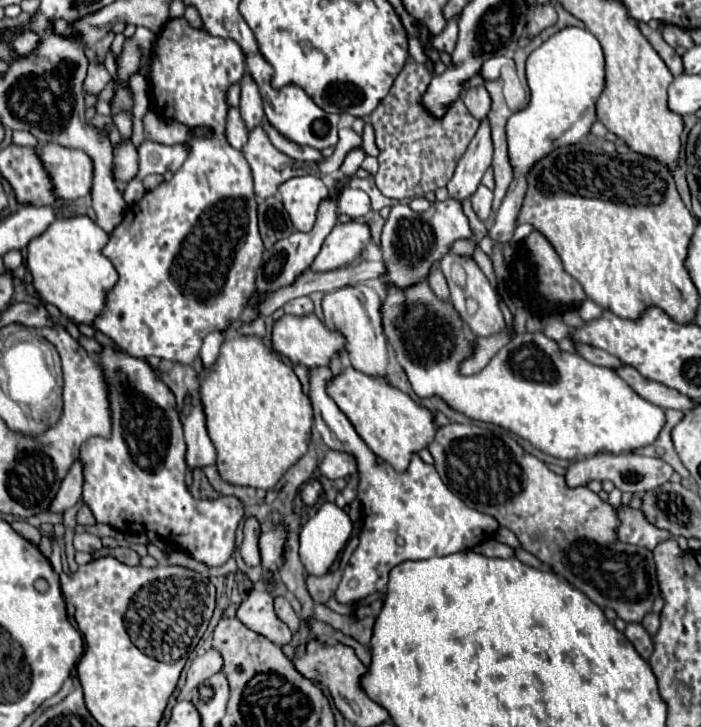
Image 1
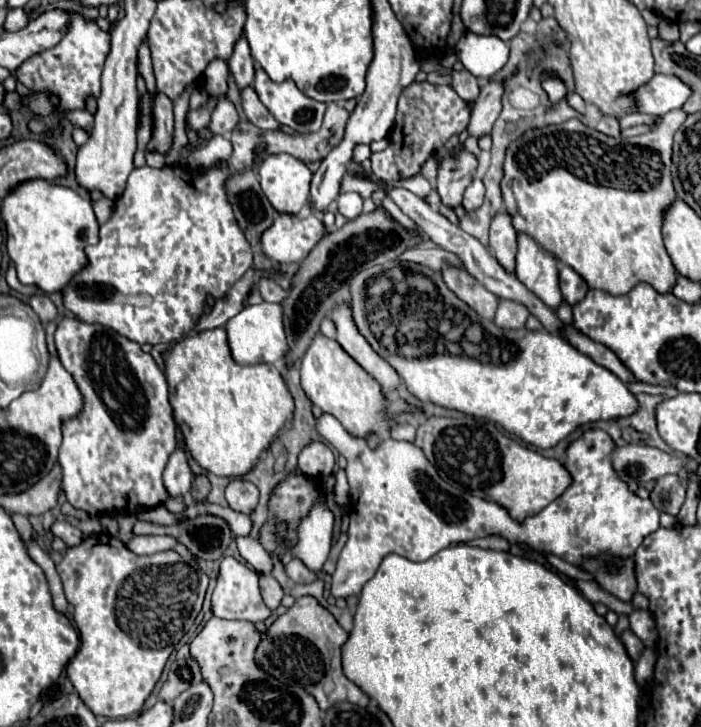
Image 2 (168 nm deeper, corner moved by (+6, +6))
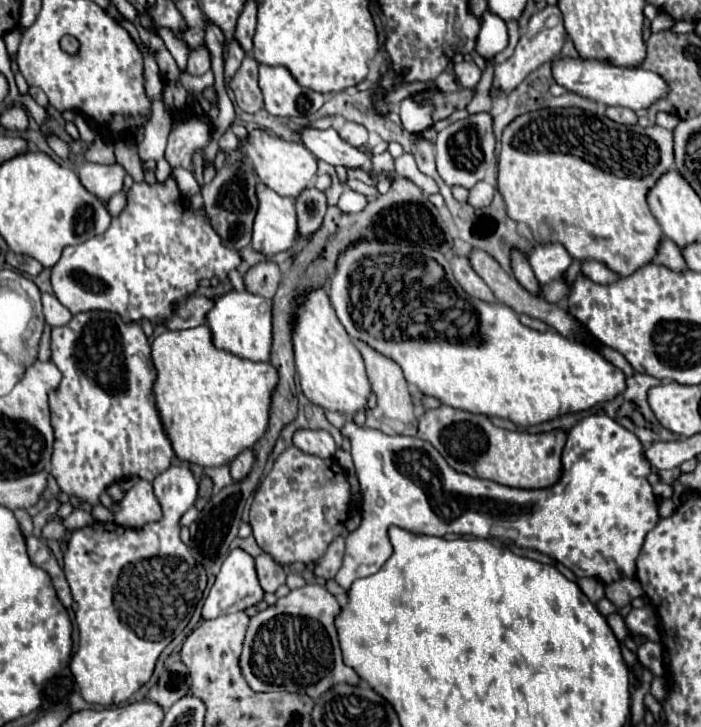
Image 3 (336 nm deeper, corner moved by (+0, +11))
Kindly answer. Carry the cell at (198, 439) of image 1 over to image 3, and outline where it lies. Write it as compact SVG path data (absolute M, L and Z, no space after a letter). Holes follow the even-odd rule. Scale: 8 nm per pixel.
M170 466L154 478L154 494L162 506L162 518L142 528L124 528L114 522L94 522L72 530L68 552L64 554L64 574L76 602L76 624L80 632L78 650L70 660L70 670L80 692L90 704L122 704L152 676L160 652L188 624L202 592L206 572L192 558L188 546L180 540L180 516L194 504L198 484L184 466Z

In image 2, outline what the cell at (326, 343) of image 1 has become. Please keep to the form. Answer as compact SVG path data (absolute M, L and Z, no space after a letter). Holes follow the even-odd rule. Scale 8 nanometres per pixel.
M276 303L246 305L236 317L232 317L226 323L226 333L228 333L232 357L242 365L276 363L284 359L284 353L288 353L288 343L284 333L284 309L282 305Z

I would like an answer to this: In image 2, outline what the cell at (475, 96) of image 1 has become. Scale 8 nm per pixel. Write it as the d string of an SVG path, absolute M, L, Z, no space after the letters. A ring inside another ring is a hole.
M454 71L454 81L452 81L452 87L454 91L466 101L466 103L472 103L476 101L476 97L480 95L480 81L470 75L468 71Z

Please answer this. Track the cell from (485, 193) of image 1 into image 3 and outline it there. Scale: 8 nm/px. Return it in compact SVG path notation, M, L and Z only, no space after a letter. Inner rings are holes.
M478 182L472 190L470 190L470 198L468 204L474 208L486 208L486 204L490 204L494 198L494 186L488 182Z

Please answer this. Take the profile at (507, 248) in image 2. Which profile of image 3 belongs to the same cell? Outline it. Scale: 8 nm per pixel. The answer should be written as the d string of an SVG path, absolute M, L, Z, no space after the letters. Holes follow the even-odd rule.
M518 250L512 252L512 268L514 268L516 280L518 280L530 294L536 294L536 296L538 296L540 290L542 290L542 286L538 284L538 280L534 280L534 272L532 272L526 256L524 256L522 252L518 252Z

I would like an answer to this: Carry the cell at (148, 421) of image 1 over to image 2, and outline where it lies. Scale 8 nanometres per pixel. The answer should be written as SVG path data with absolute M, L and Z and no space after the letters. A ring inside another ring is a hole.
M60 319L54 339L56 339L56 349L58 349L58 357L60 357L62 365L66 367L66 371L72 373L76 385L80 387L80 391L84 395L84 409L82 409L82 413L78 417L74 417L74 419L64 421L64 425L62 425L64 441L62 441L60 453L58 453L58 463L62 465L62 489L66 493L68 503L72 507L76 507L76 509L82 509L82 511L90 513L92 517L98 517L102 513L114 513L114 515L130 513L130 515L136 515L136 513L142 513L142 511L146 511L150 507L164 505L168 501L168 491L164 489L162 473L164 473L164 465L168 463L170 453L176 449L176 421L172 417L172 405L168 401L168 383L166 383L166 377L164 377L162 369L156 365L152 355L148 355L148 353L144 353L140 349L138 343L118 335L116 331L112 331L112 329L104 327L104 325L90 325L90 323L78 321L78 319Z

